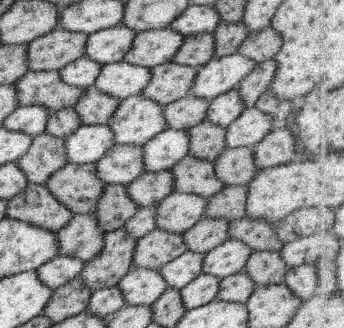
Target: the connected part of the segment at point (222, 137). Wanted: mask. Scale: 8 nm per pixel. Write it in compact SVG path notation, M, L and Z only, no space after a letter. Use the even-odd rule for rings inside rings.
M203 121L188 131L190 135L187 156L194 156L200 160L214 161L226 146L226 128Z

